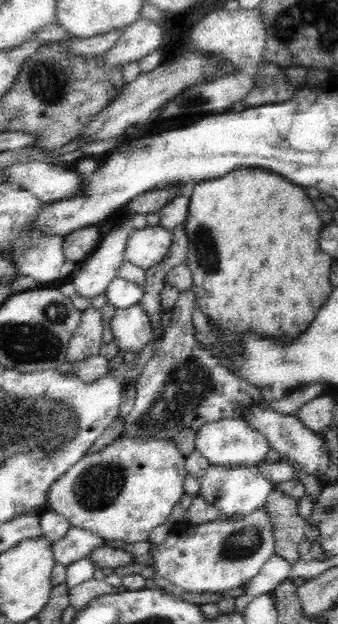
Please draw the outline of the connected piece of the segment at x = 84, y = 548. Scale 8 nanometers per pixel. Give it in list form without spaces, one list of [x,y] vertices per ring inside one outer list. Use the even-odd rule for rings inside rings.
[[[72,525],[71,530],[62,540],[52,544],[52,554],[58,564],[67,567],[74,561],[86,557],[91,550],[105,545],[105,539],[100,539],[100,537]]]

